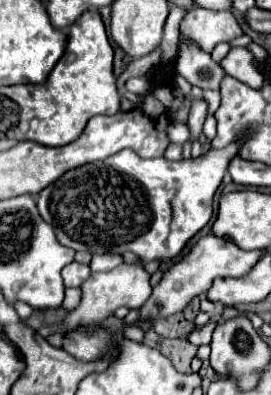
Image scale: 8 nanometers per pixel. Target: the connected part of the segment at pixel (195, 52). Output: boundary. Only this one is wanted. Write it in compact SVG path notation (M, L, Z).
M179 36L179 58L175 62L177 74L187 78L193 86L219 88L225 76L223 68L211 60L211 54L203 52L191 38Z

